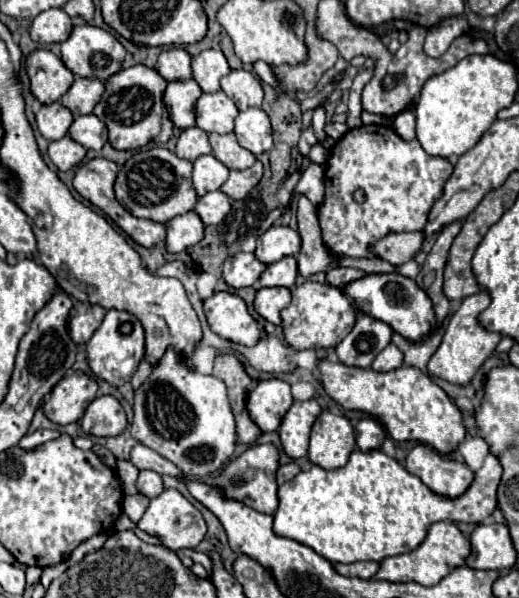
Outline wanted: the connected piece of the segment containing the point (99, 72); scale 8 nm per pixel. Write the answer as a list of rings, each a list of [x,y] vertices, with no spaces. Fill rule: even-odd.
[[[92,25],[74,27],[70,37],[60,43],[60,49],[62,49],[64,65],[74,75],[78,75],[78,77],[94,77],[94,79],[100,79],[100,81],[106,81],[116,71],[120,71],[124,55],[126,55],[124,47],[120,45],[120,41],[112,33],[108,33],[104,29],[98,29],[98,27],[92,27]]]

